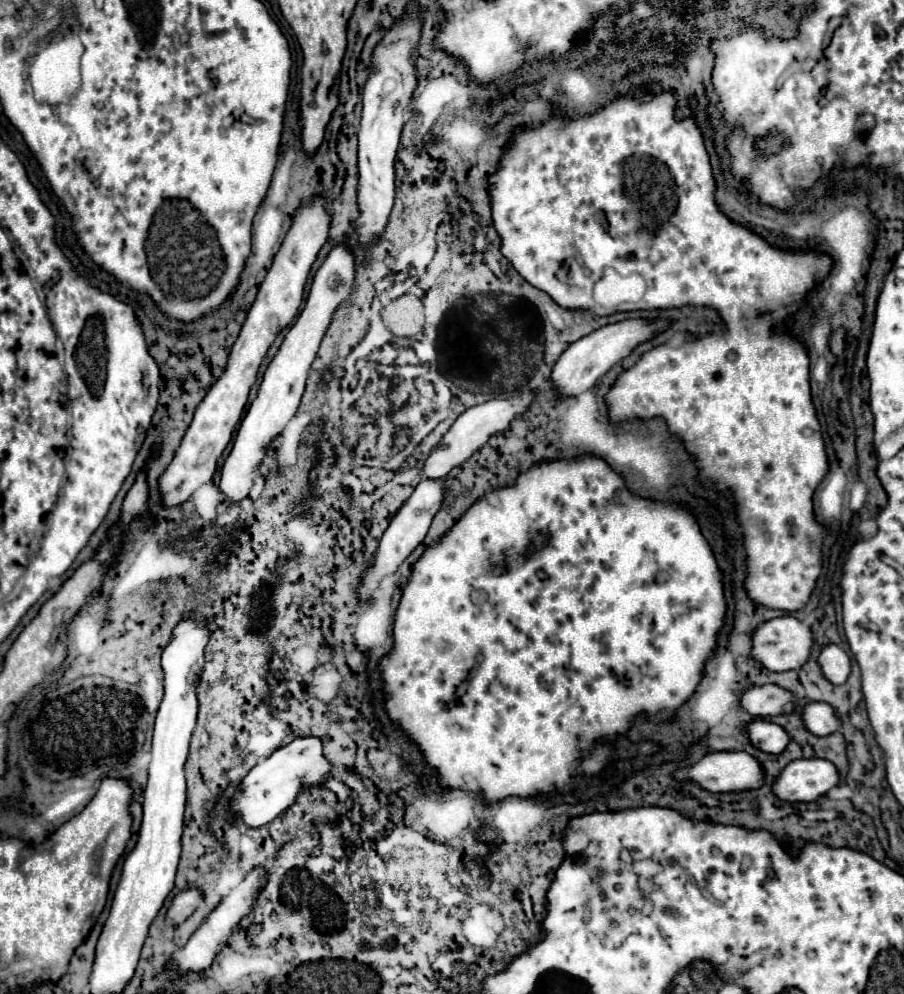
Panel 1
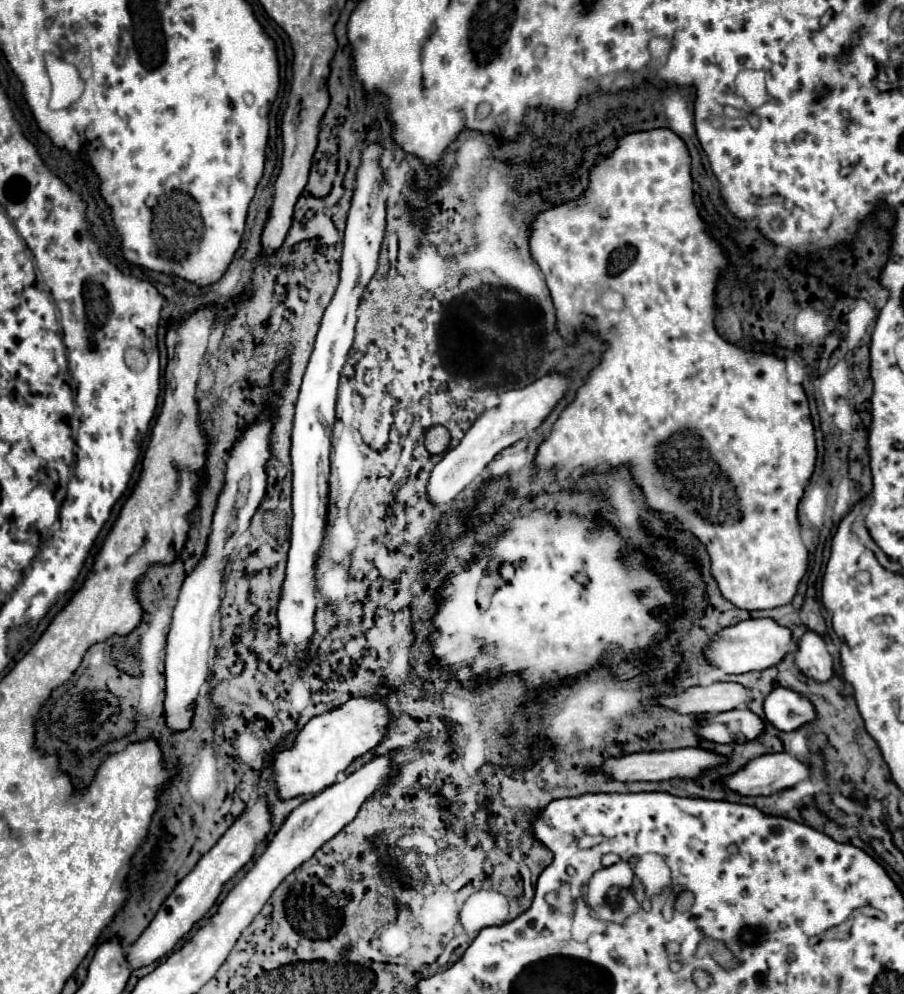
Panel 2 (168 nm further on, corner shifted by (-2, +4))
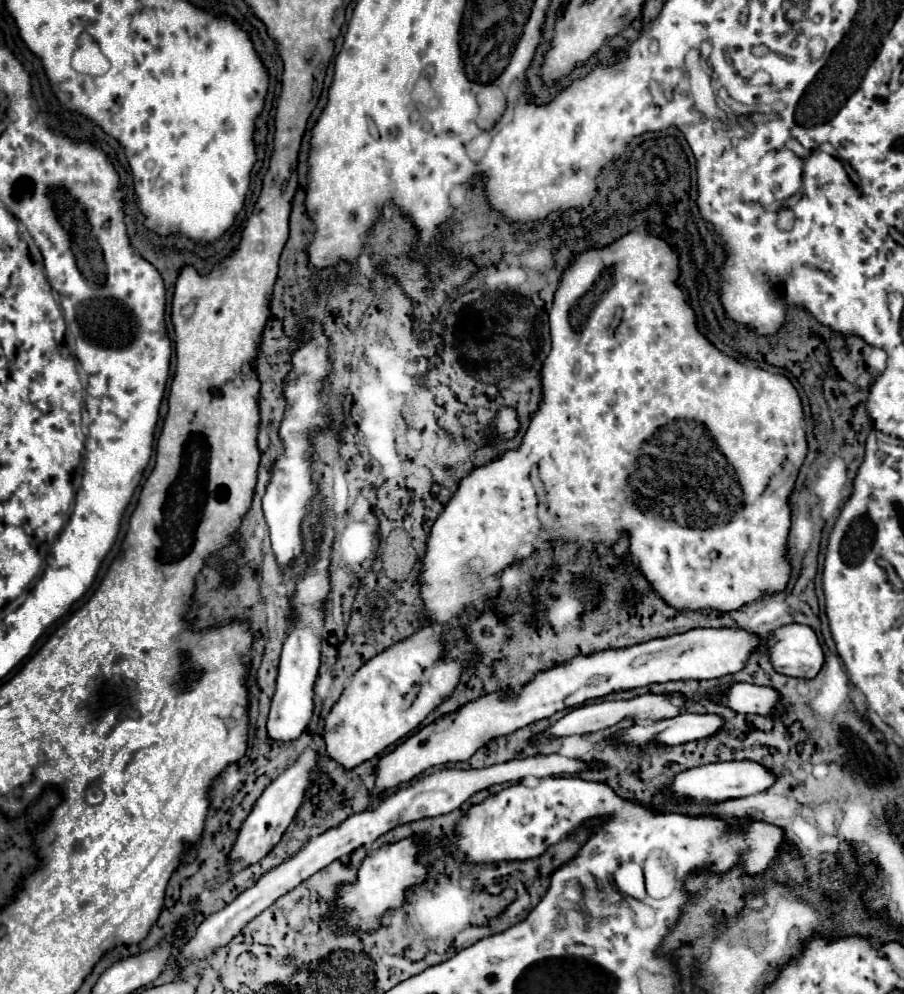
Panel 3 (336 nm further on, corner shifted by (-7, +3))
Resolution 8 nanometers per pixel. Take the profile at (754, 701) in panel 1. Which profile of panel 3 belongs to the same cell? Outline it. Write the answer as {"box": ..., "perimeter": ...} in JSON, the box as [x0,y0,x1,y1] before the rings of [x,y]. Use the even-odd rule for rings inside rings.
{"box":[536,694,684,740],"perimeter":[[[642,694],[630,700],[612,700],[612,702],[598,702],[598,704],[586,704],[580,706],[576,710],[572,710],[570,714],[566,714],[564,718],[560,718],[556,724],[552,724],[552,728],[540,736],[536,736],[536,740],[544,740],[544,738],[552,738],[552,736],[572,736],[572,734],[588,734],[588,732],[596,732],[608,726],[614,726],[620,720],[668,720],[672,716],[680,716],[684,714],[684,694]]]}

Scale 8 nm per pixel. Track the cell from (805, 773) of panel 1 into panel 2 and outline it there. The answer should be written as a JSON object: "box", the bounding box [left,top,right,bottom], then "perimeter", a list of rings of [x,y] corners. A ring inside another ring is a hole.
{"box":[719,753,809,795],"perimeter":[[[771,753],[751,759],[737,773],[721,777],[719,783],[739,795],[771,795],[797,785],[809,773],[809,767],[795,757]]]}

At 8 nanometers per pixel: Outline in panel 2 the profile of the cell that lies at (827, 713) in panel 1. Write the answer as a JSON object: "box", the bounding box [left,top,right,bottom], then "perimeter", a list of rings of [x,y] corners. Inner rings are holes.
{"box":[763,687,815,731],"perimeter":[[[777,687],[765,697],[763,711],[765,719],[779,731],[795,731],[815,719],[815,707],[811,701],[785,687]]]}

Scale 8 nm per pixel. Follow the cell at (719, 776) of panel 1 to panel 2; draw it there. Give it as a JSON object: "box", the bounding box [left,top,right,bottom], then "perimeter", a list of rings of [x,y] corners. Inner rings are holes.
{"box":[599,749,725,781],"perimeter":[[[675,749],[675,751],[653,751],[653,753],[631,753],[621,757],[607,757],[599,771],[607,773],[609,777],[617,781],[665,781],[665,779],[691,779],[691,775],[699,775],[699,771],[705,771],[709,767],[715,767],[723,763],[725,759],[711,751],[699,751],[699,749]]]}

